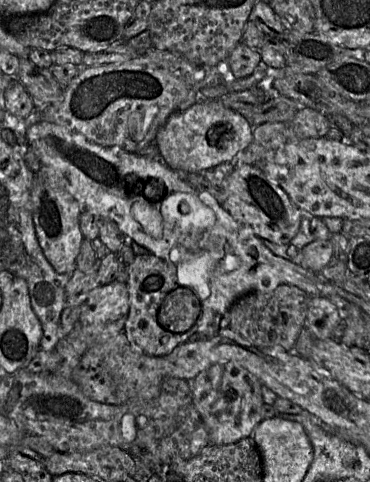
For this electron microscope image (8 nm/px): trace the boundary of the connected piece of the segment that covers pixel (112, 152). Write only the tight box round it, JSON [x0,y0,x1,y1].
[26,121,349,356]

